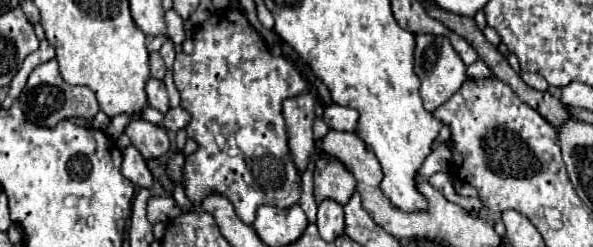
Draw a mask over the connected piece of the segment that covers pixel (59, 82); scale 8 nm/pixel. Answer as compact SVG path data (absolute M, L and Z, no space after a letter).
M48 60L48 62L40 64L38 68L34 68L34 72L30 74L30 78L20 94L20 104L22 104L22 110L26 112L26 116L30 116L30 120L34 120L36 124L42 124L42 126L54 126L66 118L92 120L98 114L98 100L96 100L94 92L90 92L90 88L66 84L60 76L56 60Z

